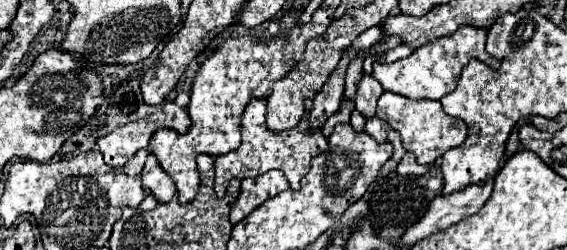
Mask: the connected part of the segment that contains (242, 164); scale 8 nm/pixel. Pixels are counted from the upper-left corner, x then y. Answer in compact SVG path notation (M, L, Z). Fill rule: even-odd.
M252 99L244 113L242 113L242 145L226 155L220 155L214 159L214 167L216 167L216 177L214 177L214 191L218 197L224 197L228 181L232 177L244 179L244 177L258 177L270 169L280 169L284 171L284 175L290 181L292 189L300 187L300 179L308 173L310 167L310 159L320 155L326 147L328 141L322 135L320 129L312 131L310 127L310 119L308 119L308 111L310 111L310 103L306 105L306 113L300 119L300 123L288 131L282 133L274 133L268 129L266 119L264 119L264 111L266 111L266 101L264 99ZM320 143L322 143L322 151L320 151Z

